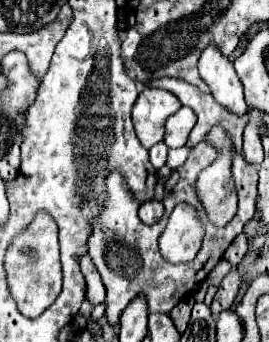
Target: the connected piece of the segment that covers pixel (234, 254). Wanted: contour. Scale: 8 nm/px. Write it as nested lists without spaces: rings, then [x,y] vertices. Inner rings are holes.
[[[238,234],[238,236],[234,238],[234,242],[228,246],[224,258],[226,258],[232,266],[238,266],[240,260],[244,258],[244,254],[246,254],[246,248],[248,248],[248,236]]]

